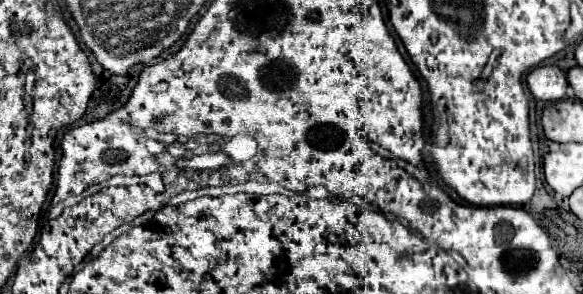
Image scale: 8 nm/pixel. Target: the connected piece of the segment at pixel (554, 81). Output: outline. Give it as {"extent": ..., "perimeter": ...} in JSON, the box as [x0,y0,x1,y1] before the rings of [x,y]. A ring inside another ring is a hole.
{"extent":[527,66,567,102],"perimeter":[[[539,66],[527,76],[527,86],[537,100],[559,102],[567,98],[567,76],[557,66]]]}

